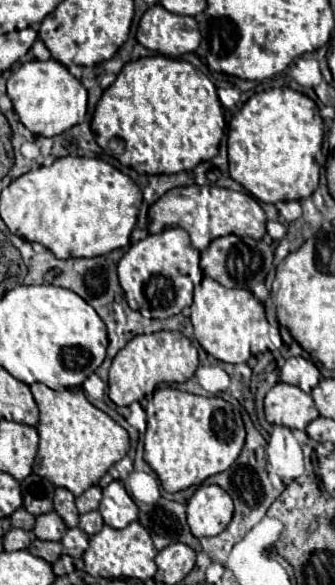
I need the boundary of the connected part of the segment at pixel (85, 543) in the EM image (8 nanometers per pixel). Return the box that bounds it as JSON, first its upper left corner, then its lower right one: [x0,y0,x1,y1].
[61,527,89,557]

